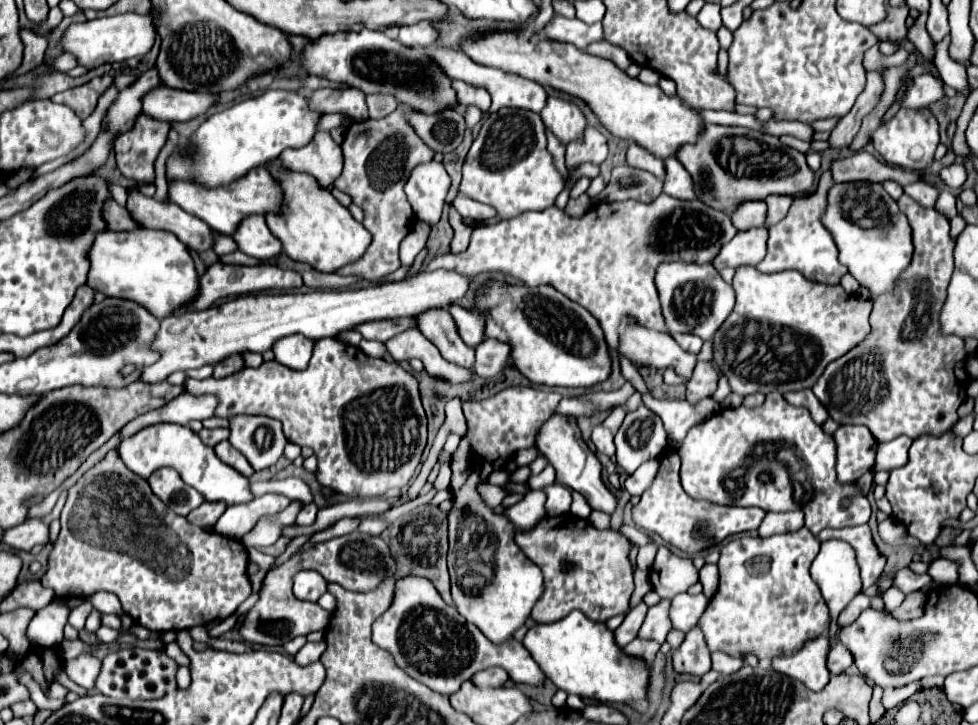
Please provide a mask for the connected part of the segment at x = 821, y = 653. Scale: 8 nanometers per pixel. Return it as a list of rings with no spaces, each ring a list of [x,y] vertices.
[[[821,635],[807,641],[793,657],[773,659],[771,667],[777,673],[801,681],[811,691],[821,691],[829,683],[829,671],[825,667],[827,651],[829,651],[829,639],[827,635]]]

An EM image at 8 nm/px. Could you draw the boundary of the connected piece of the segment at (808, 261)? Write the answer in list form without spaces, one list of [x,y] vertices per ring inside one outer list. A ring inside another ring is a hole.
[[[825,169],[825,171],[819,171],[819,187],[813,195],[795,197],[787,217],[783,221],[779,221],[779,225],[773,225],[769,229],[767,255],[761,263],[755,265],[757,271],[777,273],[777,271],[785,271],[785,269],[797,269],[811,281],[829,283],[829,285],[839,283],[839,279],[847,273],[847,267],[839,263],[837,245],[821,221],[821,217],[827,209],[827,193],[829,193],[827,189],[831,189],[833,185],[835,185],[835,181],[833,181],[831,173]]]

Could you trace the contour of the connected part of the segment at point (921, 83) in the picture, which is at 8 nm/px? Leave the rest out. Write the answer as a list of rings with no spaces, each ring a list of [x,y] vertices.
[[[929,73],[919,75],[913,79],[913,83],[909,85],[905,99],[901,101],[903,109],[923,109],[935,101],[939,101],[943,97],[943,89],[941,89],[941,81]]]

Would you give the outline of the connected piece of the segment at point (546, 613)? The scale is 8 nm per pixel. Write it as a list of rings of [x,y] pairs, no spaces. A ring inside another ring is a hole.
[[[567,513],[561,517],[543,517],[531,529],[515,529],[515,543],[543,571],[545,585],[553,587],[553,605],[535,605],[531,613],[535,623],[555,623],[573,609],[581,609],[591,621],[599,623],[629,611],[633,593],[629,549],[633,545],[621,533],[611,529],[599,531],[587,519]]]

